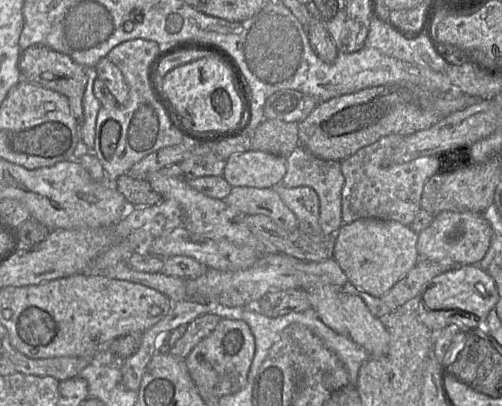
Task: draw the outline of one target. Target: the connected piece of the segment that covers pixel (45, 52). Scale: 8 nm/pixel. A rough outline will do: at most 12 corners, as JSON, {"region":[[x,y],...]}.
{"region":[[44,45],[21,52],[22,80],[67,97],[84,121],[86,68]]}

